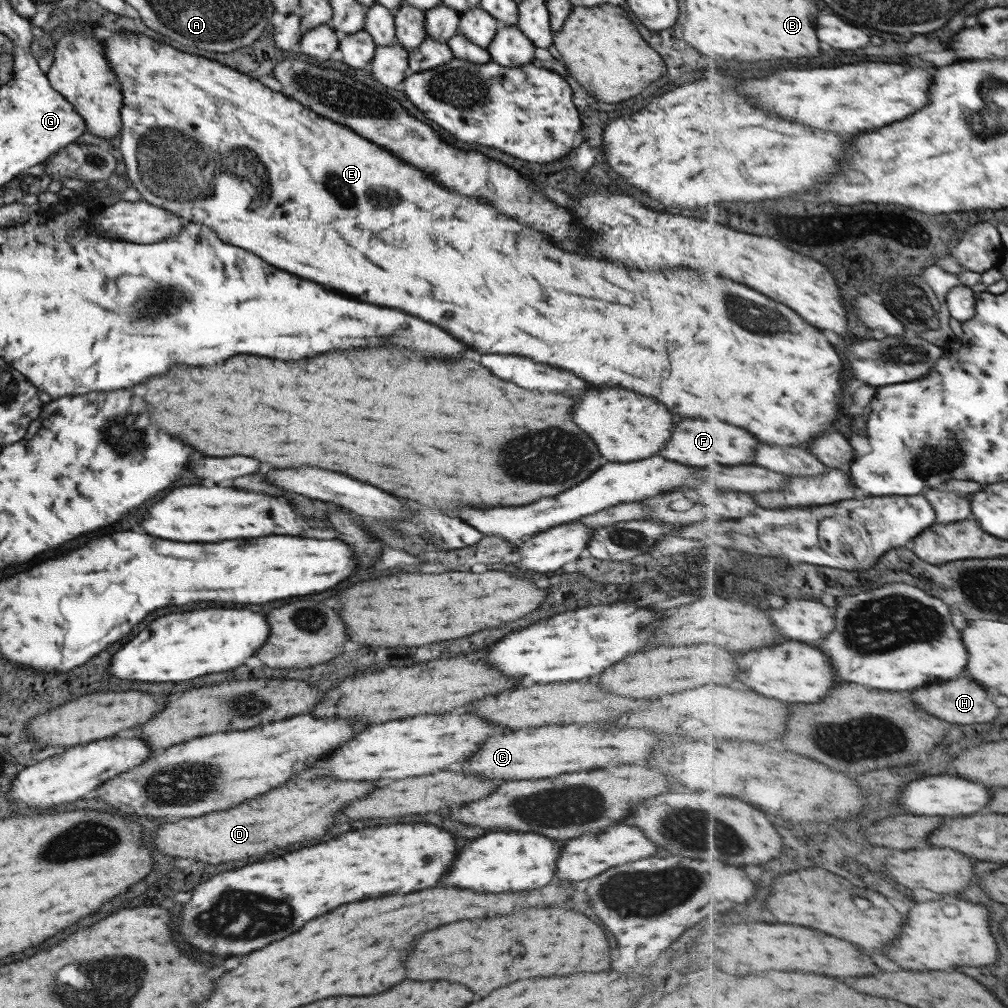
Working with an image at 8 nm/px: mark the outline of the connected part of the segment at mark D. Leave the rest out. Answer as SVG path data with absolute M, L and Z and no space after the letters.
M289 778L285 786L273 788L229 810L205 814L199 818L183 818L159 826L153 836L153 848L167 856L193 858L205 864L221 864L229 860L243 860L247 856L259 856L271 852L273 848L283 848L289 842L293 844L319 838L329 826L335 810L341 810L347 802L361 798L369 790L371 786L367 786L367 782Z

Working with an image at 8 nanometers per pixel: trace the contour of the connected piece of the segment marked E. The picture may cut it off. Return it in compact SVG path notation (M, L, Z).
M113 34L111 38L98 37L103 46L103 58L107 60L109 64L109 70L117 76L119 80L119 86L121 86L121 110L120 121L122 126L120 127L119 138L121 139L119 150L121 150L121 158L125 165L125 174L133 188L139 193L144 202L164 208L173 215L180 216L183 219L189 220L189 223L199 223L208 226L215 232L217 238L225 244L231 244L231 246L237 246L255 256L261 258L267 262L267 264L274 266L278 270L283 270L288 274L293 274L299 278L307 278L311 282L317 282L325 288L333 288L333 290L339 290L339 292L345 292L345 294L351 294L351 296L357 296L361 302L367 302L367 304L375 304L375 306L387 306L387 308L397 308L405 314L413 314L425 322L431 322L443 330L447 330L447 334L451 334L453 338L457 338L459 342L463 342L467 348L471 350L479 350L479 354L519 354L519 356L525 356L525 358L531 358L533 362L541 362L541 364L549 364L549 366L555 366L555 368L563 368L571 374L575 374L577 378L585 380L585 382L591 382L591 384L597 384L597 386L621 386L621 388L629 388L629 390L639 390L639 394L643 396L651 396L655 398L657 402L661 402L665 408L669 408L671 414L679 414L679 416L689 416L689 418L719 418L723 422L731 422L733 426L743 426L745 430L751 430L759 440L763 442L769 442L769 444L781 444L781 446L799 446L799 444L809 443L809 440L819 434L821 430L827 430L835 420L837 420L837 406L843 398L843 392L841 392L841 384L843 384L843 362L841 358L837 356L837 352L833 350L833 346L829 346L829 340L819 330L813 332L813 326L809 322L805 322L795 310L791 310L789 306L783 306L775 300L771 300L769 296L753 290L753 287L743 285L739 282L734 282L729 278L725 278L718 274L715 276L709 276L700 271L693 270L689 267L671 268L669 270L659 270L659 272L649 272L649 270L629 270L629 268L623 268L623 266L617 266L613 262L607 262L607 260L601 260L601 258L591 258L591 256L583 256L581 253L573 253L567 250L557 247L555 243L551 243L545 233L541 233L539 230L533 230L531 227L521 225L517 223L515 219L505 216L505 213L499 214L495 206L487 204L483 198L467 198L461 194L455 194L455 192L449 192L447 188L443 188L443 185L439 181L435 182L435 179L429 178L429 175L425 175L419 167L408 164L403 160L400 160L392 152L381 148L365 138L361 138L359 134L355 134L353 130L347 130L347 126L341 126L337 122L331 122L315 112L311 112L309 108L305 108L303 104L279 94L279 92L273 92L265 86L261 86L259 80L253 80L229 66L223 66L219 62L213 62L213 60L207 60L207 58L201 58L201 56L193 56L193 54L185 54L185 52L179 52L167 44L161 44L161 42L155 42L143 34Z

